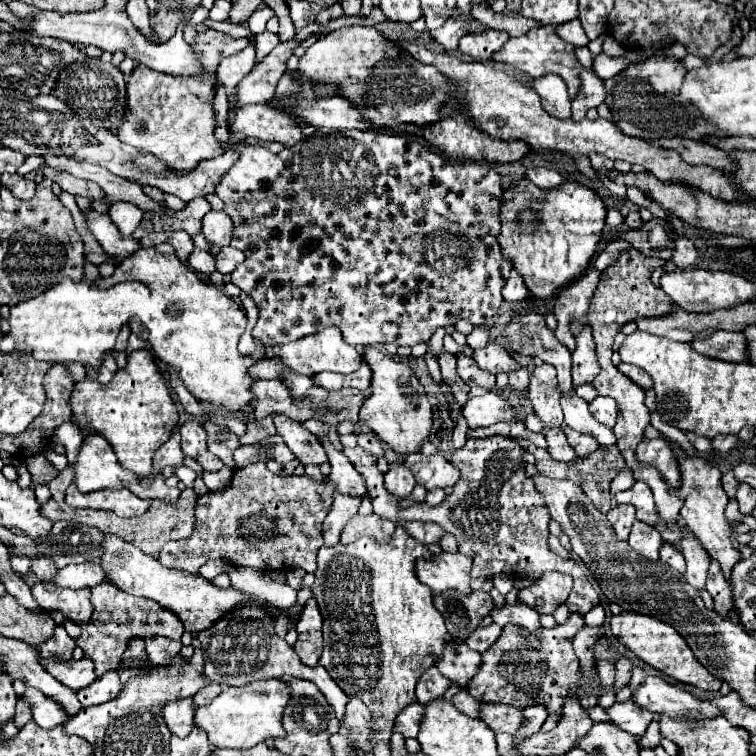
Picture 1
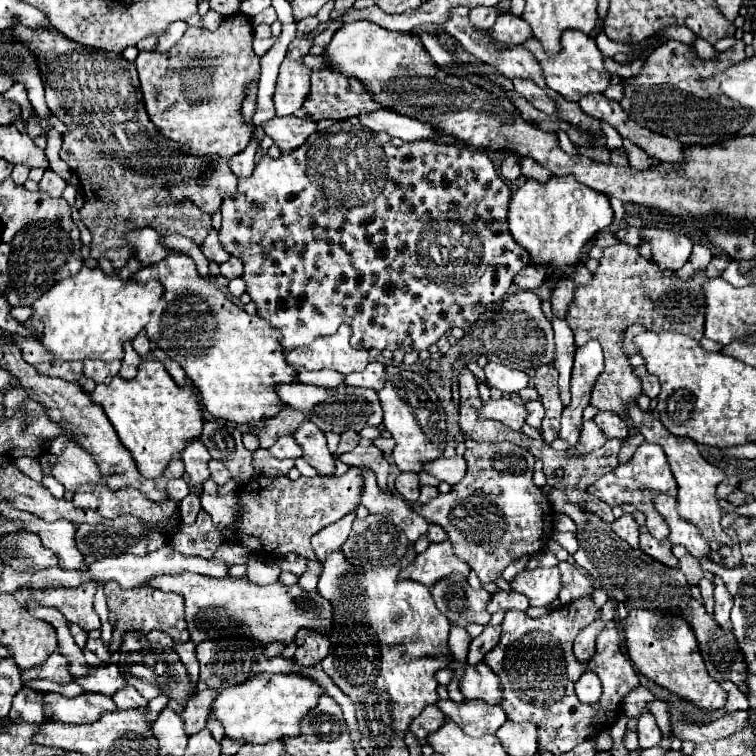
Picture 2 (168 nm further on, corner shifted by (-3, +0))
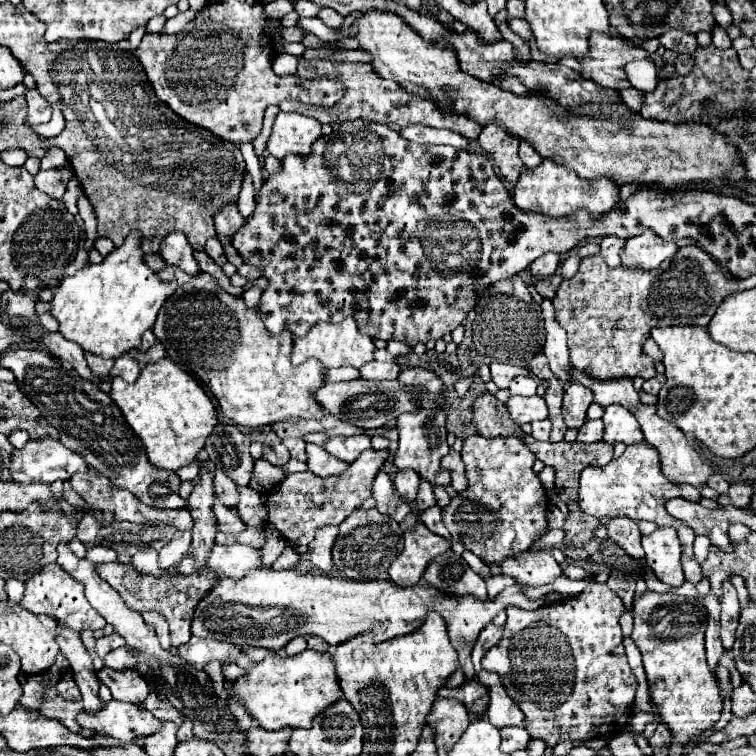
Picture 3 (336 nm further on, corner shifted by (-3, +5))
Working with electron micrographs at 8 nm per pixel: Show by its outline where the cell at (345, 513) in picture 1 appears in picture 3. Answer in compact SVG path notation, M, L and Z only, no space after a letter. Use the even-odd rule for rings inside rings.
M338 525L320 527L320 531L316 531L316 539L308 545L306 559L320 571L332 569L332 545L336 541L336 535L338 535Z

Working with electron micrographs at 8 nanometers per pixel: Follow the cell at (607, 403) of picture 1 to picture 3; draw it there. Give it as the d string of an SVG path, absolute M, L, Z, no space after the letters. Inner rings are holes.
M608 405L602 421L604 421L604 441L610 445L616 445L620 441L632 445L644 439L636 417L620 405Z

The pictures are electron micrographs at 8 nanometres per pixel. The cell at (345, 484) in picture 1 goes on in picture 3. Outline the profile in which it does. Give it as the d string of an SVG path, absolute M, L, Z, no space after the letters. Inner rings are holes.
M384 469L378 471L378 475L374 479L372 497L376 499L376 509L382 515L388 515L388 517L396 519L398 523L412 511L412 507L404 499L400 499L396 495L394 485L392 485L392 479L390 479L390 475Z

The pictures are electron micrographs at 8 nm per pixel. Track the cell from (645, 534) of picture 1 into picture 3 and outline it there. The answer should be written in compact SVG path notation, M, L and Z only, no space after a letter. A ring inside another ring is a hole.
M662 527L648 537L642 537L642 547L646 551L648 567L660 581L672 587L682 585L684 573L680 565L680 541L674 527Z

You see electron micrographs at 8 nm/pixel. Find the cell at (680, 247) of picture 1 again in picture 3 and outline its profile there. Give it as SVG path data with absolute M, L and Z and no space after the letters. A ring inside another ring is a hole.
M644 231L626 241L620 257L624 267L640 267L644 271L660 267L662 261L668 261L676 255L676 241L664 241L654 231Z

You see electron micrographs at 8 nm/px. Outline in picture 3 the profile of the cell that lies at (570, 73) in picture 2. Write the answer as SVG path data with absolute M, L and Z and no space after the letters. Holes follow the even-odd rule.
M594 31L588 37L588 57L580 59L582 69L578 71L582 79L592 79L600 87L610 87L610 89L624 89L630 87L624 65L634 61L634 59L648 59L650 55L636 47L630 41L610 37L606 33Z

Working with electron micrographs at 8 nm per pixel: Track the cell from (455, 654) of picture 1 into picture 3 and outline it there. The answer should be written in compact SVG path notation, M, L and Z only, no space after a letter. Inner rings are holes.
M480 671L476 675L476 681L480 685L484 685L490 693L490 705L488 705L488 721L502 729L508 725L524 725L524 715L522 711L516 707L516 703L512 703L512 699L508 697L508 693L504 691L504 685L500 683L500 677L496 673L490 671Z

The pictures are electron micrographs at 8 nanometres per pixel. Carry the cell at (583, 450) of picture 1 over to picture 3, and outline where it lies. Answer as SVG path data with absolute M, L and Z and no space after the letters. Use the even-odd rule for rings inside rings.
M588 419L584 423L584 427L580 427L578 431L578 441L580 443L596 443L602 439L602 431L604 431L604 425L602 425L602 419Z

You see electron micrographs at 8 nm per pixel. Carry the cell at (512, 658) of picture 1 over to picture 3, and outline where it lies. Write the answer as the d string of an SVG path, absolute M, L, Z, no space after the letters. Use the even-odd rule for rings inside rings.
M588 583L588 587L576 595L536 611L524 611L518 607L508 607L508 619L522 619L522 631L510 637L502 637L492 649L482 657L482 669L496 671L512 697L512 701L522 709L526 731L532 739L542 739L548 747L564 739L586 741L596 737L614 737L626 731L630 717L634 713L634 695L638 681L626 661L622 647L620 615L624 605L606 585Z

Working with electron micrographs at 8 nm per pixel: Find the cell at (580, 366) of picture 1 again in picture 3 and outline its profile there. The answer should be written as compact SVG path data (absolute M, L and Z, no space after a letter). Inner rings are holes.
M572 381L570 387L564 393L564 405L562 405L562 415L568 427L580 429L586 421L586 409L590 407L594 395L588 391L584 385Z

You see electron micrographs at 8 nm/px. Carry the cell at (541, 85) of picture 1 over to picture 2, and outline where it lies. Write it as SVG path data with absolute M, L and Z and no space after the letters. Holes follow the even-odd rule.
M516 78L512 80L514 84L514 90L518 94L522 94L534 108L538 108L540 112L546 112L548 116L556 118L556 104L552 98L546 96L546 92L542 88L538 88L532 80L522 80L522 78Z

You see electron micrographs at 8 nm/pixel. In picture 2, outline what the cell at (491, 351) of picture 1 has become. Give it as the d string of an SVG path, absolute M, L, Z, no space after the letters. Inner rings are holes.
M488 362L484 372L486 372L488 386L498 388L498 390L508 392L508 394L514 394L514 392L518 392L518 390L528 386L528 376L524 372L518 372L514 368L504 366L504 364Z

